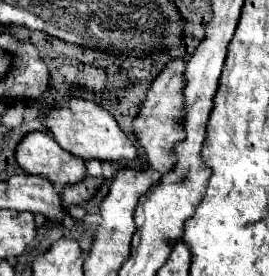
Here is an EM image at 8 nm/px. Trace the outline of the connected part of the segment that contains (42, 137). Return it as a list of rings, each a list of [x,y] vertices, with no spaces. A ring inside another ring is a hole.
[[[32,131],[16,145],[16,161],[28,175],[40,175],[54,185],[72,185],[86,177],[84,159],[68,155],[48,133]]]

